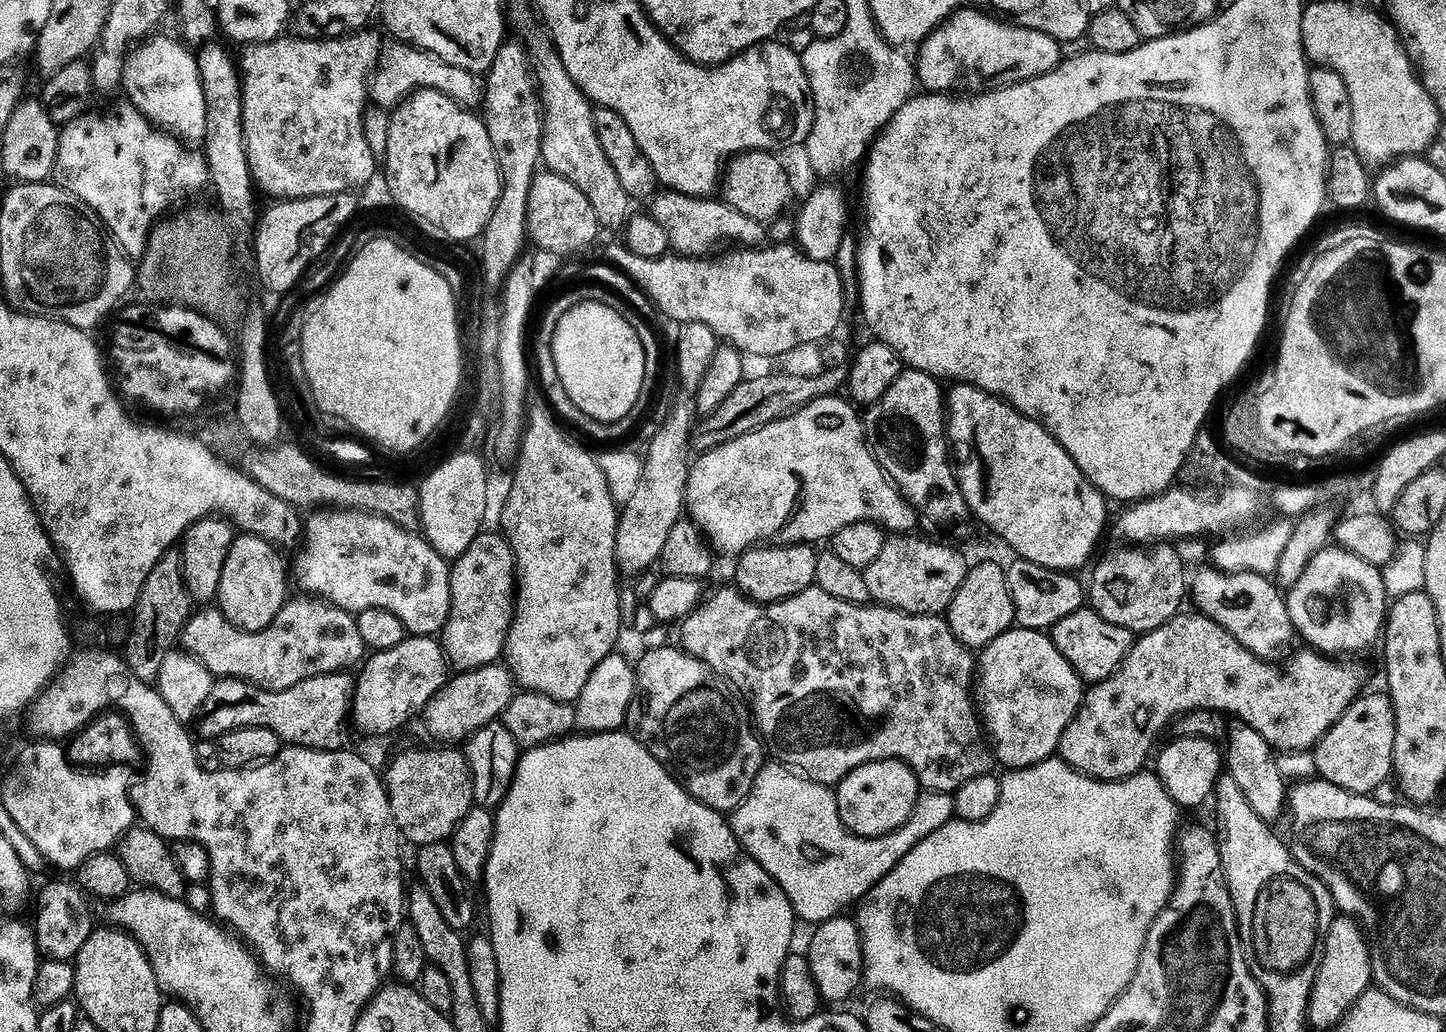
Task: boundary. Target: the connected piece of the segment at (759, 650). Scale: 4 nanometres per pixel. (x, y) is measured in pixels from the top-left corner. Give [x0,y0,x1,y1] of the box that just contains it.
[679,586,994,794]

